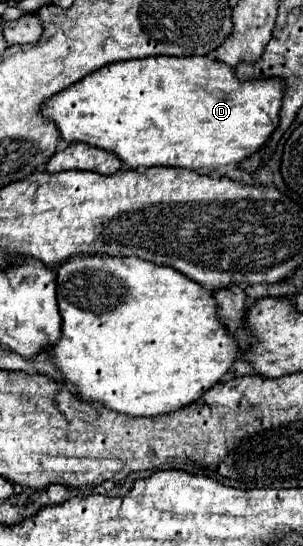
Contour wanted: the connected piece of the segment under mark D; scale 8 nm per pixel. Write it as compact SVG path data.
M147 56L113 62L49 98L47 104L43 104L43 112L57 124L65 142L85 142L111 150L133 170L139 166L179 166L197 170L239 164L259 152L277 130L285 82L279 78L239 82L235 70L231 70L233 68L211 56Z

